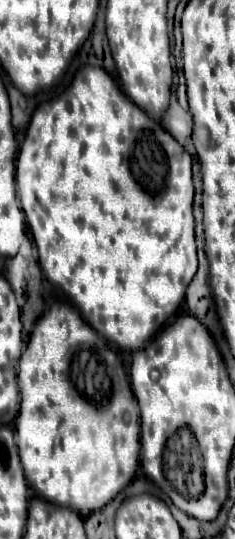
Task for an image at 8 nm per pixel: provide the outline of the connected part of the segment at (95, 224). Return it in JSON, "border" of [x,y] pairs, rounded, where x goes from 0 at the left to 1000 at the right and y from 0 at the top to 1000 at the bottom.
{"border":[[[362,122],[336,130],[302,158],[281,165],[268,182],[183,189],[132,215],[98,271],[72,289],[72,360],[98,382],[115,416],[132,427],[140,456],[166,468],[166,490],[191,512],[260,531],[336,568],[345,586],[464,635],[489,635],[523,649],[591,649],[617,642],[634,623],[711,601],[719,594],[762,588],[762,570],[783,566],[787,538],[813,516],[838,505],[838,460],[821,430],[821,334],[813,334],[813,289],[804,282],[651,219],[617,215],[583,193],[549,186],[498,160],[498,152],[438,130],[404,122]]]}

